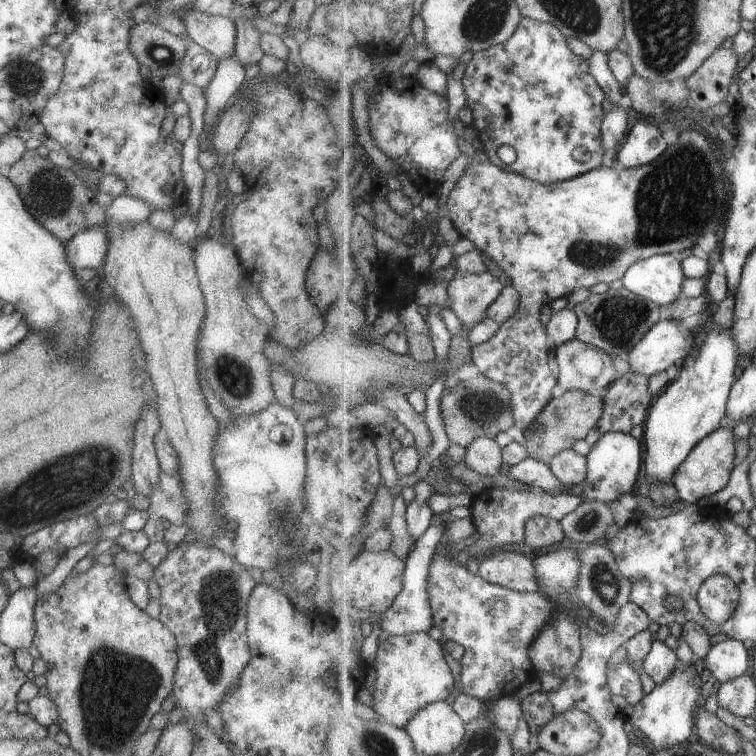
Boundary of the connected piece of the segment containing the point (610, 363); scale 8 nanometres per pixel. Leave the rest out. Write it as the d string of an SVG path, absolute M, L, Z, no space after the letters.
M578 338L559 345L556 357L559 363L558 382L566 388L566 392L572 389L586 392L608 389L618 376L615 357Z

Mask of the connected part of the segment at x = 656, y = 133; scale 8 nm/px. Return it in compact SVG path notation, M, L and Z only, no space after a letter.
M642 120L633 126L624 142L619 162L625 168L638 168L654 162L668 150L668 140L660 126L652 120Z

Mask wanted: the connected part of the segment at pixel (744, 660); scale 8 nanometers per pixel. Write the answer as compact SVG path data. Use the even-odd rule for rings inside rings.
M728 639L716 643L706 658L706 670L723 683L733 681L750 670L752 651L743 640Z

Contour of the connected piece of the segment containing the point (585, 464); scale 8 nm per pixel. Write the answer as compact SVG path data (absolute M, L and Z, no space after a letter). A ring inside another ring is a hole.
M566 449L551 460L551 465L567 485L582 484L589 475L589 456L583 456L577 450Z

